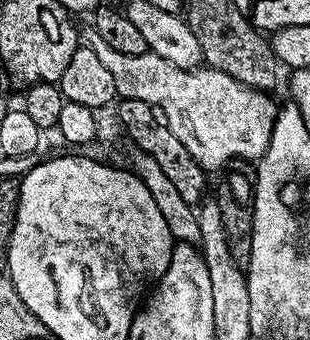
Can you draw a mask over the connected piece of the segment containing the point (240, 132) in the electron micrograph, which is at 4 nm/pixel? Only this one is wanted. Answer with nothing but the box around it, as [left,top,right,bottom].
[83,32,279,171]

